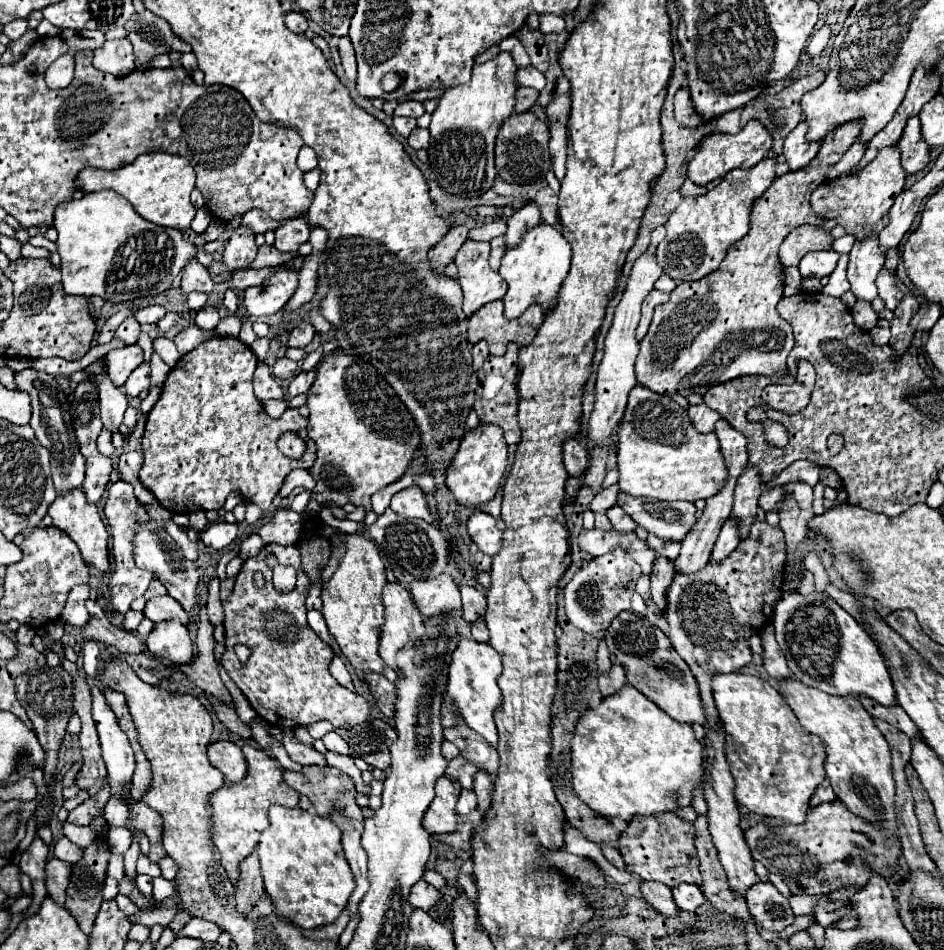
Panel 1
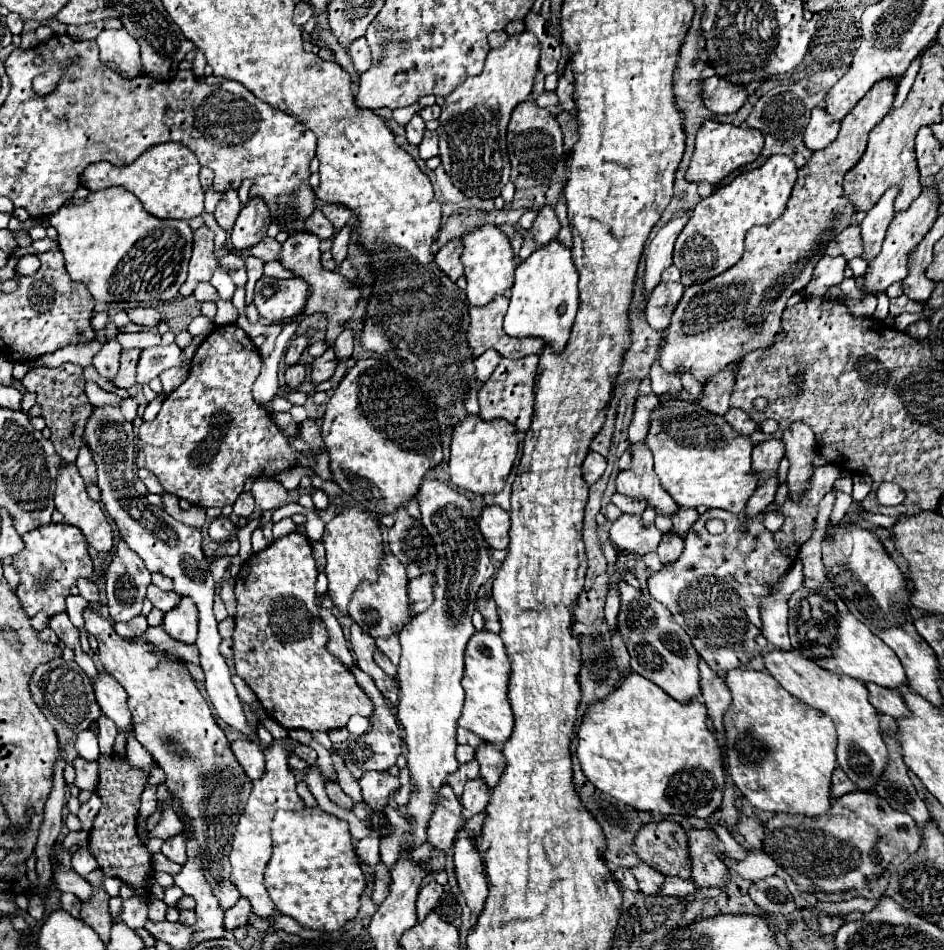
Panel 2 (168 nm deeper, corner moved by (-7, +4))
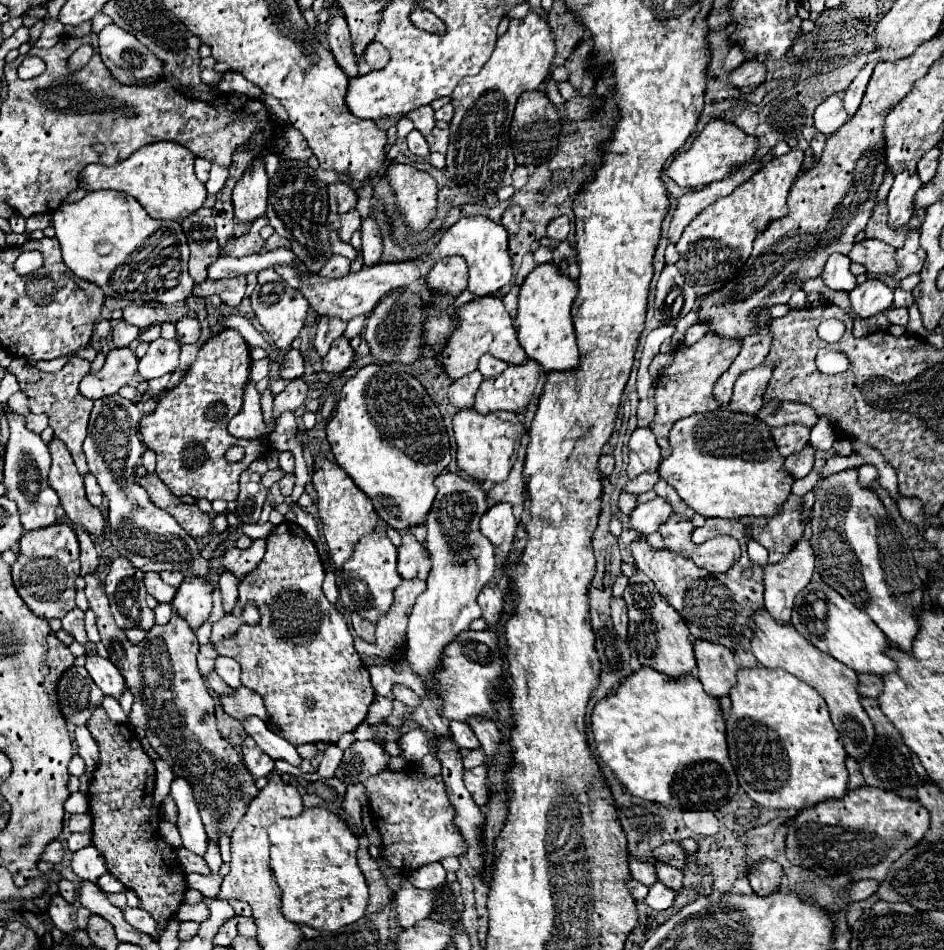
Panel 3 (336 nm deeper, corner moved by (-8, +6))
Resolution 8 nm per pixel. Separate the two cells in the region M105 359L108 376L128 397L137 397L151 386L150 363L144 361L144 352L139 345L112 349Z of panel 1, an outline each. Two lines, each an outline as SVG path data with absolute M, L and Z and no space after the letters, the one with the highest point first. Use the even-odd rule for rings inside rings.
M139 345L110 350L105 355L108 376L119 389L123 389L128 376L144 362L144 352Z
M142 362L131 372L126 380L123 391L128 397L137 397L145 388L151 386L151 367L149 362Z

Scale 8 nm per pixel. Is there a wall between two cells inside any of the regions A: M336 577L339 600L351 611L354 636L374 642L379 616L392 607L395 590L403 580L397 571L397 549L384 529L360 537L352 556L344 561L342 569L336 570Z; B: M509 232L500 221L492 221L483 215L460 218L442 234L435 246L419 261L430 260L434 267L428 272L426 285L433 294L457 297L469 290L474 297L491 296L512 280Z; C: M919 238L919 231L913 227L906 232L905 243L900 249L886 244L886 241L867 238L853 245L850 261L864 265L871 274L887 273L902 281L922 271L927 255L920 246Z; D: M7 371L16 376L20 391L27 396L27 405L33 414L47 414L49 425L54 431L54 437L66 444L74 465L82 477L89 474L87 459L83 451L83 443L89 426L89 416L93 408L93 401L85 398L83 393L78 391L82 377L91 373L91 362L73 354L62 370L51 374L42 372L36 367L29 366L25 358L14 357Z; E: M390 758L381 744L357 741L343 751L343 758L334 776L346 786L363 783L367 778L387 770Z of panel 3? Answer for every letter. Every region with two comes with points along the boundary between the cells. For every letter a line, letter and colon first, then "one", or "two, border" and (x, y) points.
A: two, border (351, 611), (355, 610), (376, 625)
B: two, border (434, 265), (448, 255), (458, 255), (465, 262), (467, 268), (467, 289)
C: two, border (897, 249), (895, 251), (896, 270), (888, 274)
D: one
E: one

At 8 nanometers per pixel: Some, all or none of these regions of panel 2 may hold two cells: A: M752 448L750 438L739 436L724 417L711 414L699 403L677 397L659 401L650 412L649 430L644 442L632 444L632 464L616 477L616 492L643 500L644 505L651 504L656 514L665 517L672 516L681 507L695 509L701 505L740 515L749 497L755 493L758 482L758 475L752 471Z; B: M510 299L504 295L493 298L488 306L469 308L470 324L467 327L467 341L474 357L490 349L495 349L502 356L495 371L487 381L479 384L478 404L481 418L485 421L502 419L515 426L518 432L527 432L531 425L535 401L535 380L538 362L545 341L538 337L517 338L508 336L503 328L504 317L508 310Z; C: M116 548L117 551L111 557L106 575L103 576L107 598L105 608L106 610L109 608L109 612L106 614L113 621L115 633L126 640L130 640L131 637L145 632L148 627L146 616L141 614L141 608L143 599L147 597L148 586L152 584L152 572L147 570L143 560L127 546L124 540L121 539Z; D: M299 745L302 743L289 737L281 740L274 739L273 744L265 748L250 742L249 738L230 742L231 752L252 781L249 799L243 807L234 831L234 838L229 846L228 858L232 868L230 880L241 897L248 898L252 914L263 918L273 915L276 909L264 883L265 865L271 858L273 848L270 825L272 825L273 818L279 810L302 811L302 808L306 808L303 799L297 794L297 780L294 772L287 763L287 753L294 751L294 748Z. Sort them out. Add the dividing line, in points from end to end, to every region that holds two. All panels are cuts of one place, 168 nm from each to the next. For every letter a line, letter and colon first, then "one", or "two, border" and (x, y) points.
A: two, border (644, 442), (644, 445), (651, 452), (653, 471), (660, 485), (678, 505), (682, 506)
B: two, border (539, 355), (533, 353), (523, 357), (502, 357)
C: two, border (140, 614), (134, 615), (125, 621), (115, 620), (113, 622)
D: two, border (262, 748), (264, 771), (252, 781)

